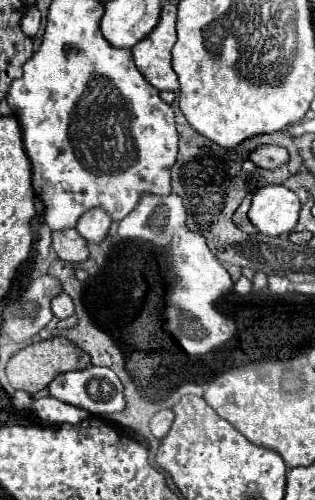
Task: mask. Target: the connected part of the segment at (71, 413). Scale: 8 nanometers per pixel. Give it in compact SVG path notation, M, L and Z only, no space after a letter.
M43 396L43 398L37 398L33 400L31 404L33 412L47 424L63 424L63 422L81 422L89 416L87 410L81 410L77 406L71 406L71 404L65 404L53 396Z

